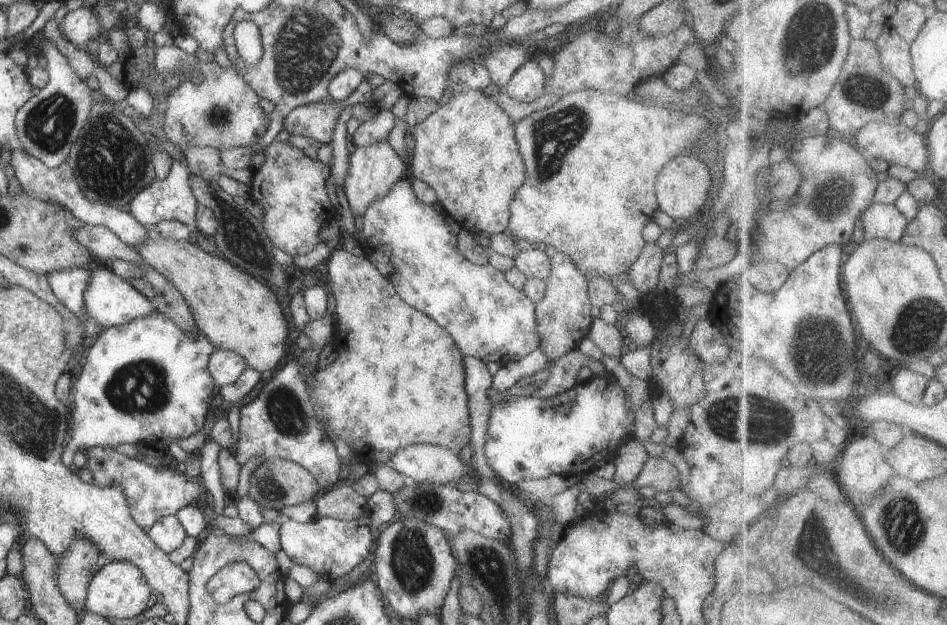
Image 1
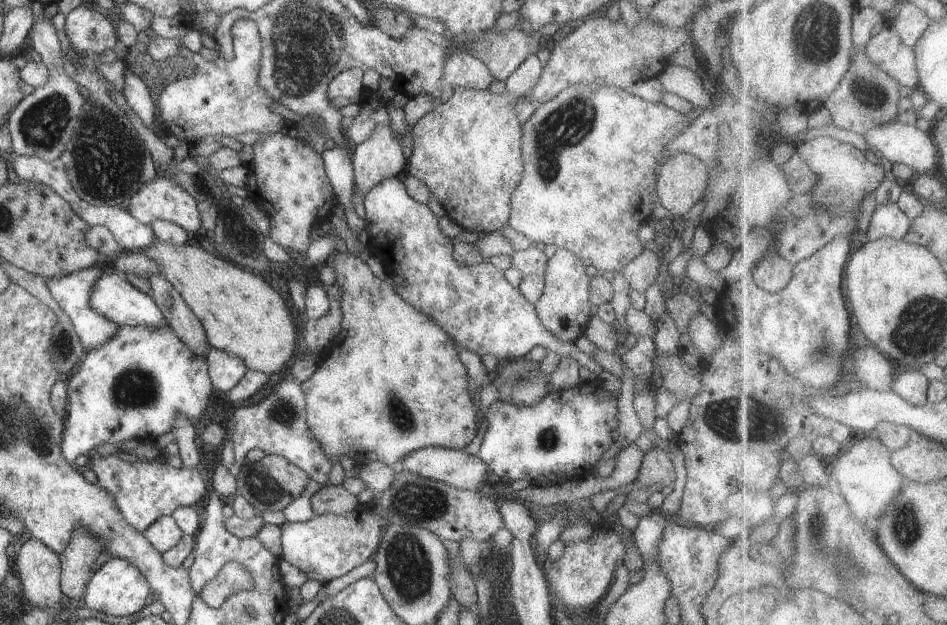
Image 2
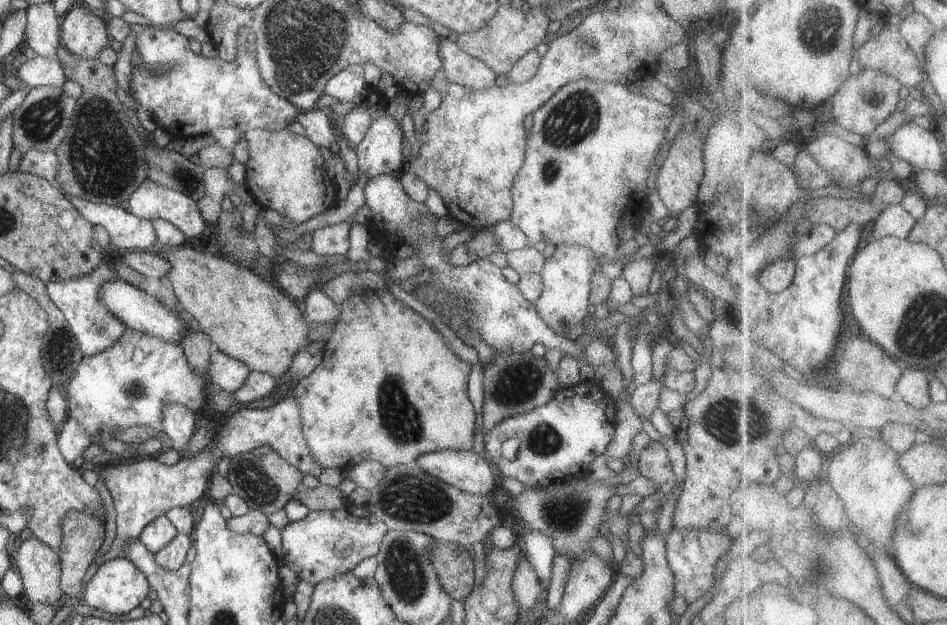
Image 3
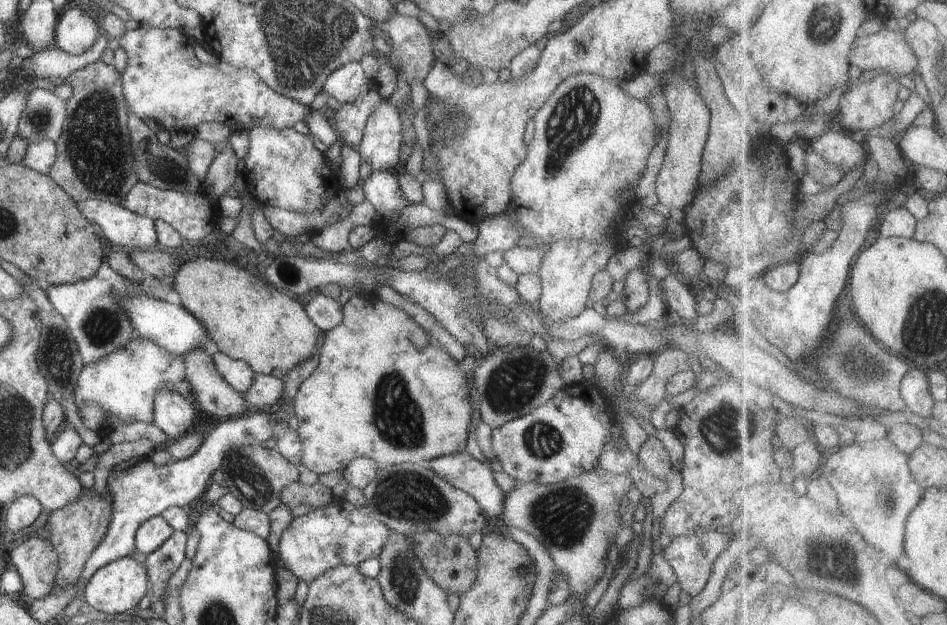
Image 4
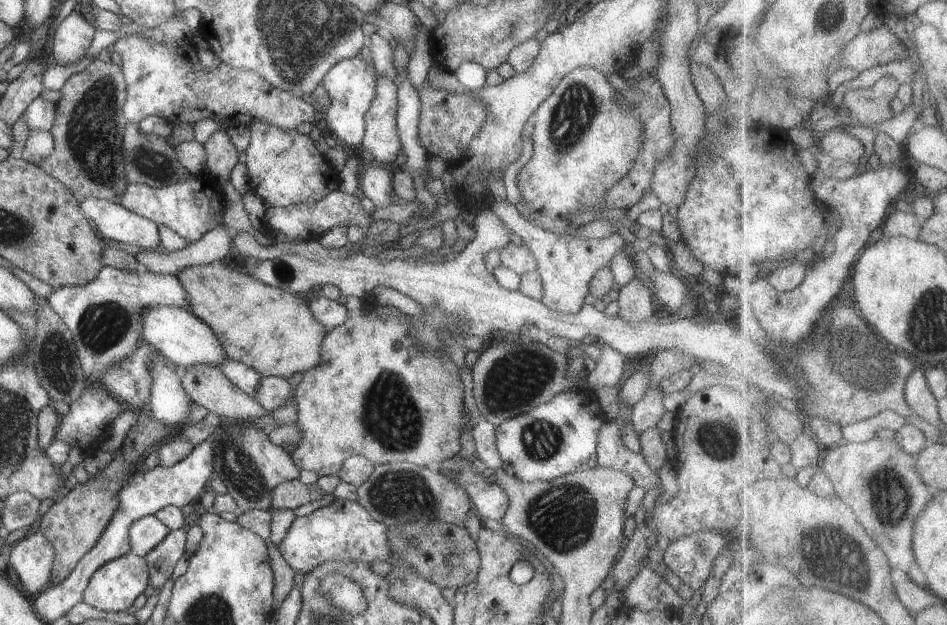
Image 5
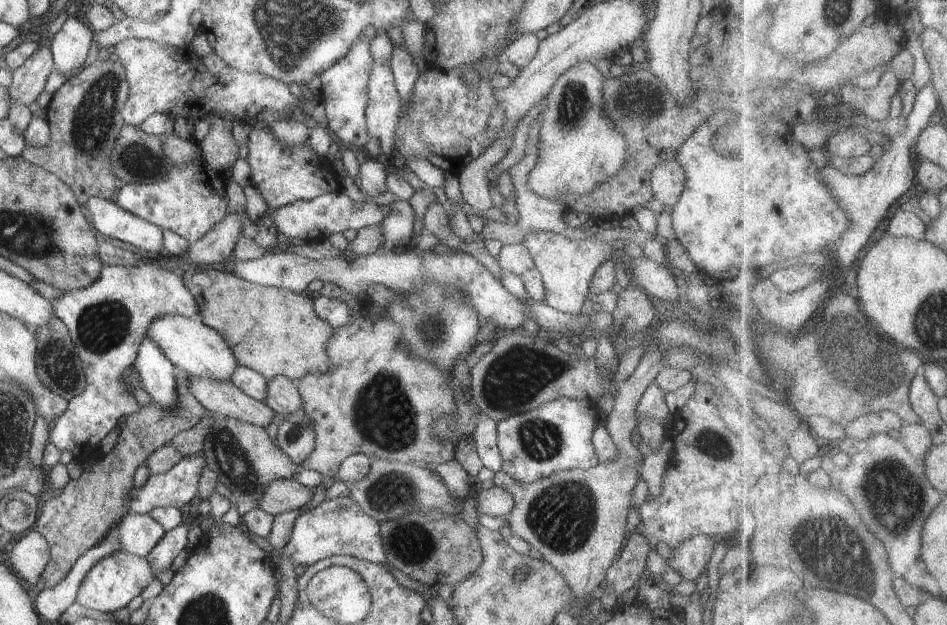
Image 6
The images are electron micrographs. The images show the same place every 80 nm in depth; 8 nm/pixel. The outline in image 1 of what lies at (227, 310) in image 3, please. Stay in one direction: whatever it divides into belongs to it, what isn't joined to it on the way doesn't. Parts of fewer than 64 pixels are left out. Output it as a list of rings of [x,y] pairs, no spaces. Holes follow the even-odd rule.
[[[154,226],[146,228],[146,240],[133,247],[147,265],[165,276],[180,291],[188,303],[196,328],[217,349],[238,353],[246,361],[249,369],[260,373],[265,370],[274,370],[282,362],[286,354],[286,346],[288,346],[288,324],[276,300],[275,291],[266,283],[248,276],[247,272],[224,258],[212,256],[189,241],[168,239],[162,236],[162,233],[159,233]]]

